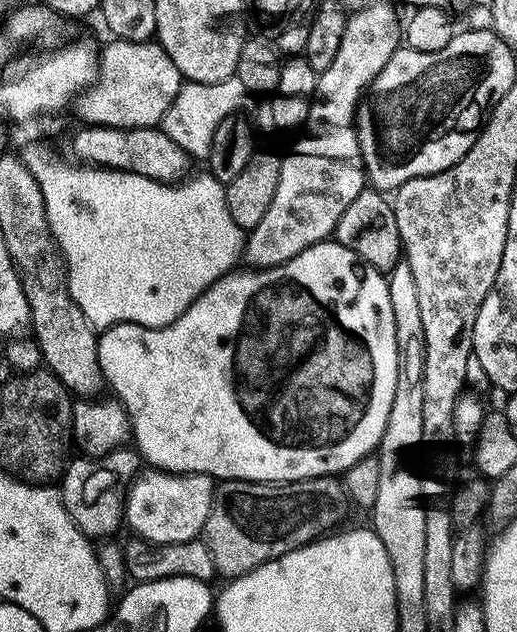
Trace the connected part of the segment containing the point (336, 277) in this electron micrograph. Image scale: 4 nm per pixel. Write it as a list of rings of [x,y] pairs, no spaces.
[[[325,240],[319,242],[316,246],[306,248],[298,256],[286,260],[281,266],[269,266],[267,268],[241,268],[233,269],[227,274],[223,274],[217,282],[206,292],[202,292],[174,320],[169,326],[143,326],[133,322],[119,322],[113,326],[107,326],[99,331],[96,343],[98,344],[98,362],[104,373],[104,381],[110,387],[111,393],[124,405],[124,410],[128,413],[128,418],[132,421],[132,437],[134,439],[135,449],[140,451],[140,457],[149,467],[158,470],[167,470],[169,474],[208,474],[214,480],[246,480],[247,482],[297,482],[303,478],[317,478],[323,474],[333,476],[343,475],[358,460],[369,457],[379,447],[383,439],[383,432],[387,426],[387,417],[390,416],[391,404],[394,403],[394,388],[398,380],[398,344],[396,343],[396,333],[394,332],[394,308],[390,308],[390,292],[388,291],[388,279],[381,271],[375,270],[372,266],[364,266],[356,270],[358,259],[354,251],[340,246],[334,240]]]

